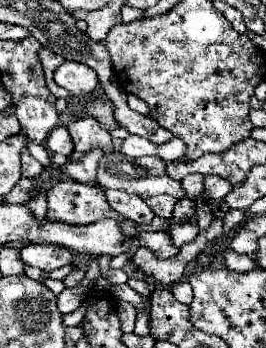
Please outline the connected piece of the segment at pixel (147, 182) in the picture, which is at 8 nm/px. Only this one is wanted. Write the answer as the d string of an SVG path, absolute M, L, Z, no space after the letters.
M113 152L109 156L103 156L97 166L97 182L103 188L117 188L139 196L157 196L157 194L169 194L175 198L185 198L185 190L179 182L167 176L165 162L155 156L143 156L143 158L127 158L121 152Z

